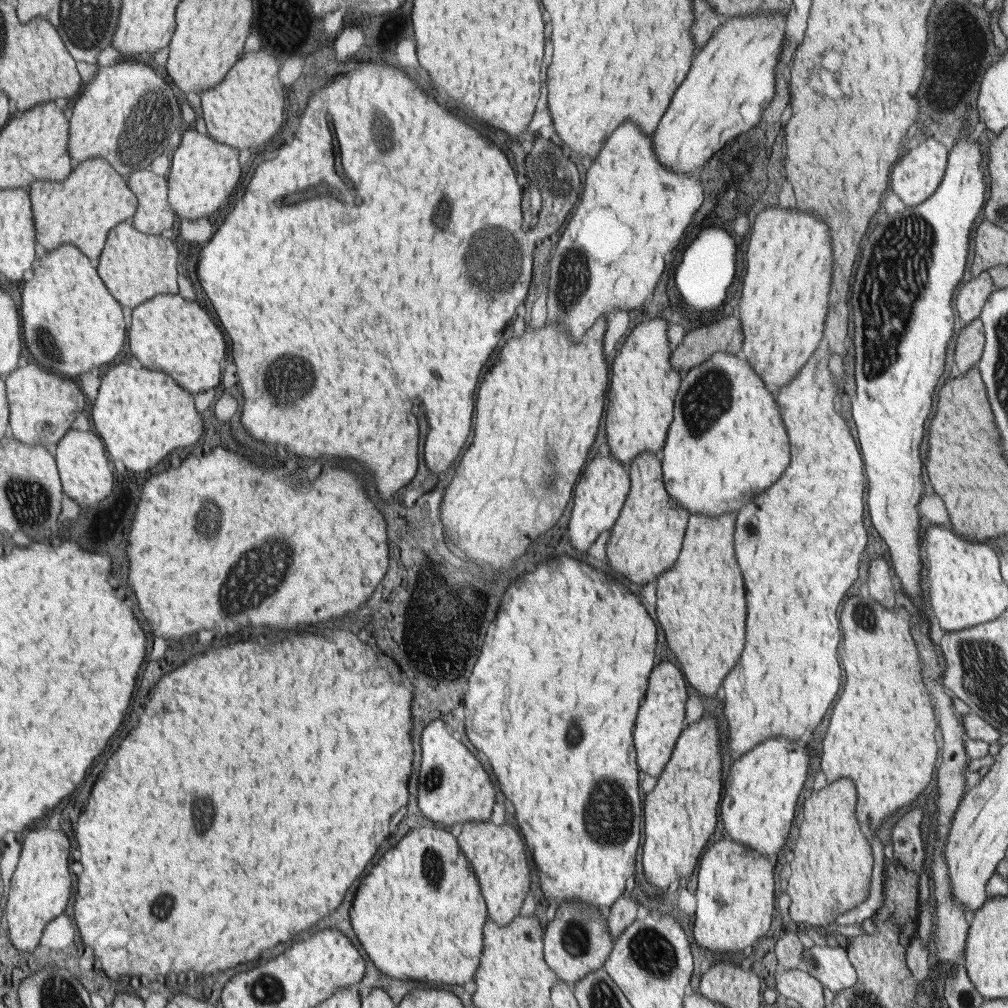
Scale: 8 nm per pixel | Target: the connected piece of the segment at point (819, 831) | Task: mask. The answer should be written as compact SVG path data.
M850 778L813 791L804 802L804 818L787 862L792 870L786 892L792 899L790 917L799 926L810 924L824 929L869 896L874 858L870 835L864 835L860 828L856 805L857 788Z

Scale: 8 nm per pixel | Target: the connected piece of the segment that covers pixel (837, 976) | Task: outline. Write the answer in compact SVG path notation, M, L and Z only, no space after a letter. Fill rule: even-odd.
M814 946L803 950L803 969L818 979L833 993L850 989L858 982L857 972L847 956L847 950L838 946Z

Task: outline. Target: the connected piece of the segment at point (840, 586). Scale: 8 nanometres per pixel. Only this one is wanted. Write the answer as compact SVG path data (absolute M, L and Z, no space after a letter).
M818 347L812 357L806 361L802 369L797 375L792 377L792 381L788 381L782 389L779 390L777 402L779 411L783 416L783 422L787 426L788 441L791 442L791 458L792 466L788 466L788 474L784 474L784 478L780 478L780 482L776 481L772 488L764 490L762 494L750 499L750 501L742 505L736 518L735 525L735 552L738 558L740 570L743 571L744 582L747 587L748 598L748 642L744 645L743 656L740 661L736 661L736 668L732 667L730 673L724 678L724 716L728 722L728 752L733 761L739 759L748 753L754 745L768 739L768 737L788 737L790 741L800 739L806 730L815 730L821 722L824 714L828 710L828 706L832 704L838 690L840 690L840 681L842 680L842 672L838 663L838 644L843 638L841 626L836 616L836 610L840 606L839 602L844 598L846 590L854 584L858 578L858 568L860 568L860 556L866 550L868 544L868 534L862 522L864 516L864 488L866 488L866 475L864 475L864 462L862 462L862 454L860 448L854 440L854 436L850 434L850 428L846 425L846 420L834 410L839 404L837 399L838 388L834 376L828 369L828 360L830 355L826 350Z

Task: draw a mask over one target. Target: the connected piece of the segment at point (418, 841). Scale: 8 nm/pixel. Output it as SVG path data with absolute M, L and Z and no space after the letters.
M412 828L394 848L390 848L360 884L360 894L350 908L350 922L358 942L372 962L388 976L400 980L422 980L428 984L459 984L475 980L482 953L482 926L486 920L486 900L472 862L460 849L459 839L450 829Z

